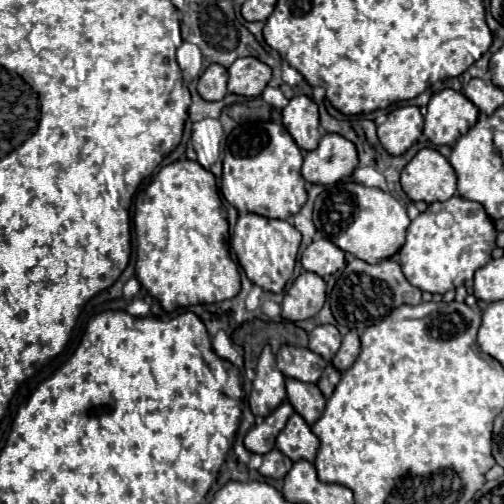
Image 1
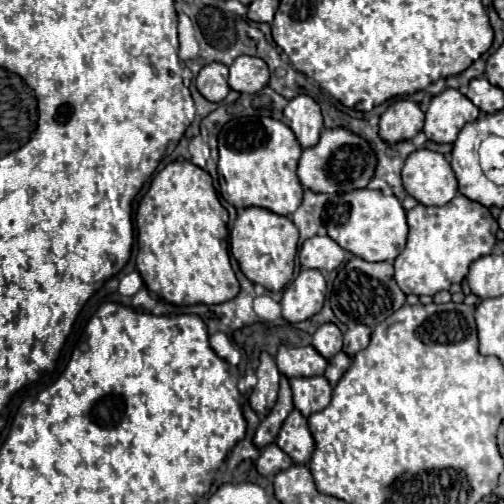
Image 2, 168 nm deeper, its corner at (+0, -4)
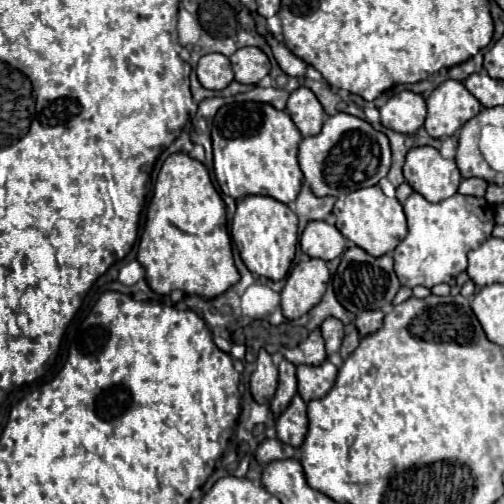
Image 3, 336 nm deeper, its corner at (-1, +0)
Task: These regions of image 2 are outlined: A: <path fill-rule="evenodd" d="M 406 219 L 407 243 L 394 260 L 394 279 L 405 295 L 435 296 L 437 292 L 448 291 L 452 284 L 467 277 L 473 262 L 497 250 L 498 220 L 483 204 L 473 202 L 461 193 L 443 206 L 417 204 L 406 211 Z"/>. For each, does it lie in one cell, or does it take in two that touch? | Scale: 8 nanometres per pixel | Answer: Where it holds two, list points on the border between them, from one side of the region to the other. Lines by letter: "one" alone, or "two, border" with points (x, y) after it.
A: one

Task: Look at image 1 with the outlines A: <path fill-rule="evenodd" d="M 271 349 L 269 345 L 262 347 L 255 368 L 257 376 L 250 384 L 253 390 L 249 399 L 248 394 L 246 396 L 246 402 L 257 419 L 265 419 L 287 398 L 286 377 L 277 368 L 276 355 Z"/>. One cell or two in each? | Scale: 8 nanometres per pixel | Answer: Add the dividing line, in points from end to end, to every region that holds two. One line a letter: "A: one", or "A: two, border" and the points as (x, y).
A: one

